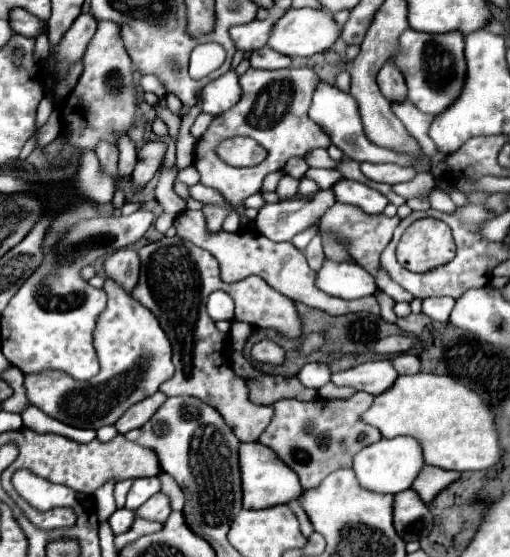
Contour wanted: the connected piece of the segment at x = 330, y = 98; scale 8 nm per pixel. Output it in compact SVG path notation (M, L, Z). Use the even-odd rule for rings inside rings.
M321 82L315 90L315 96L313 96L313 102L311 102L311 108L309 108L309 116L313 118L315 124L319 124L327 136L331 138L331 142L343 150L343 154L359 164L363 162L371 162L371 164L385 164L385 162L397 162L399 166L411 166L411 158L405 158L393 150L387 150L387 148L379 148L375 146L373 142L369 142L363 134L363 126L361 126L361 118L359 118L359 112L357 112L357 102L351 98L351 94L347 92L341 92L339 88L335 86L329 86L325 82Z

